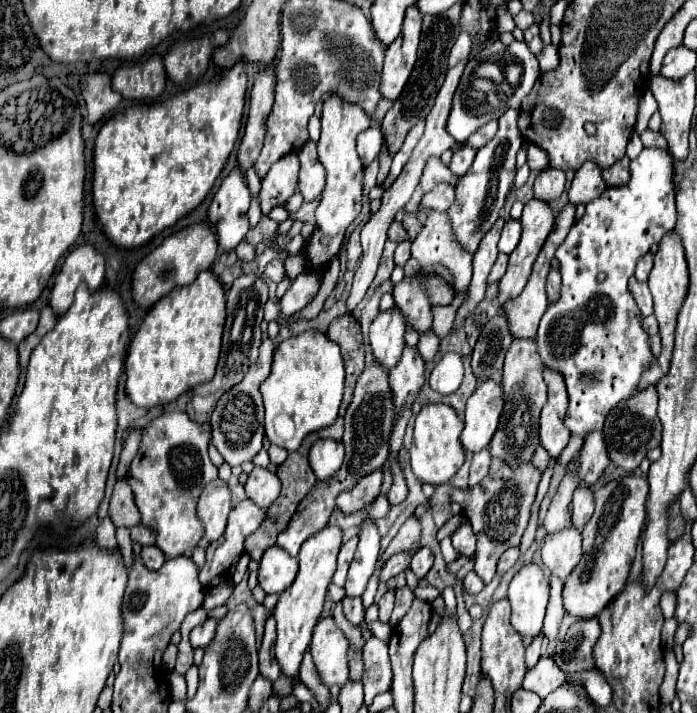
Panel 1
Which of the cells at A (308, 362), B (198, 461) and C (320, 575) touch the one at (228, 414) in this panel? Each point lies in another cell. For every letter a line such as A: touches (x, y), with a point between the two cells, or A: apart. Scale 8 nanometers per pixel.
A: touches (261, 392)
B: touches (210, 429)
C: apart

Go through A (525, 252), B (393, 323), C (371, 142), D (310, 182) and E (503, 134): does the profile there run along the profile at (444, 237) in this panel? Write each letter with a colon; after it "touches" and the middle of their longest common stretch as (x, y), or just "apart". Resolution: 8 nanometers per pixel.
A: apart
B: apart
C: apart
D: apart
E: touches (455, 235)

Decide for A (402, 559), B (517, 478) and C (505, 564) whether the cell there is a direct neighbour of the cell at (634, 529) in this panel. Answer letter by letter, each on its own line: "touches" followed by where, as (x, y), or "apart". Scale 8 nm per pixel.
A: apart
B: apart
C: apart

